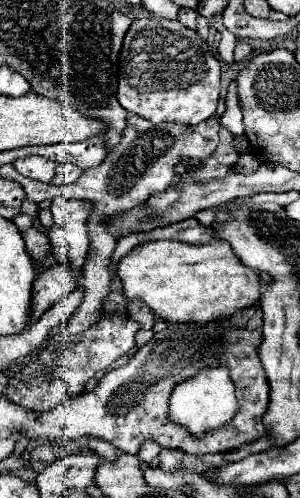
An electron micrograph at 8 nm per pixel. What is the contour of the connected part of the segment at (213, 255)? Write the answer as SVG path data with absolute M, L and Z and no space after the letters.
M157 240L133 248L117 264L127 298L143 298L157 318L167 322L205 324L215 318L229 318L237 310L249 308L261 300L261 284L271 276L247 268L233 252L229 242L187 244L175 240Z

